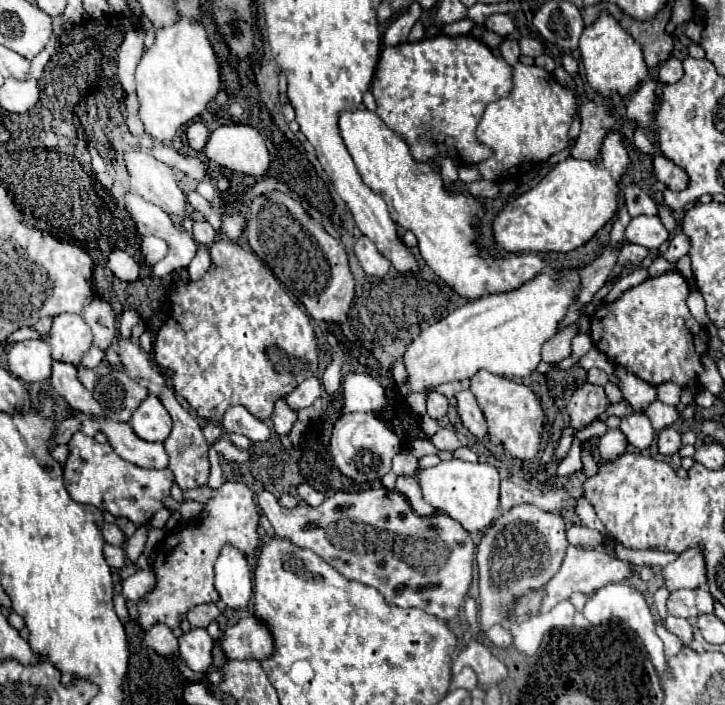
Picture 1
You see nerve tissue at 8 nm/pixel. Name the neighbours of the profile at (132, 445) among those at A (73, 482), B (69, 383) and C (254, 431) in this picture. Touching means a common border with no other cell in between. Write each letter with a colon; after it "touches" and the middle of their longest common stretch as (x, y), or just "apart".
A: touches (132, 462)
B: touches (87, 413)
C: apart

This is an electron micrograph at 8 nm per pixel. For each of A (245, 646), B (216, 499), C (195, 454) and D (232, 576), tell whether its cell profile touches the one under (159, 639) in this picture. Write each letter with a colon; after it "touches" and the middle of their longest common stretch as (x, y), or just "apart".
A: apart
B: touches (157, 624)
C: apart
D: apart

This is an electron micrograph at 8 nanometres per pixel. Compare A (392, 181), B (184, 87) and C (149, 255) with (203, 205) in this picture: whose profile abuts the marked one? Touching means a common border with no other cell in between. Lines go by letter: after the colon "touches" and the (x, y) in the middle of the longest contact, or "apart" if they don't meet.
A: apart
B: apart
C: apart

